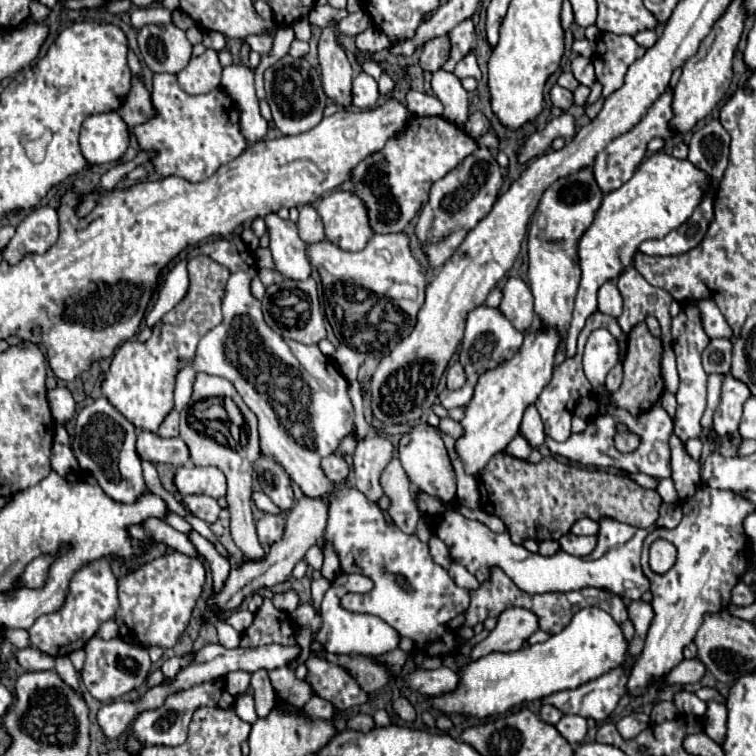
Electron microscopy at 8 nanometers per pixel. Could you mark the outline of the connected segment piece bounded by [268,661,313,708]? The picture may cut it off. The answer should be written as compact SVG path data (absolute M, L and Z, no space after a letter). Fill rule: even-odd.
M296 661L285 667L271 670L268 675L279 697L294 707L302 708L311 699L313 693L306 681L296 678L293 666L297 666Z

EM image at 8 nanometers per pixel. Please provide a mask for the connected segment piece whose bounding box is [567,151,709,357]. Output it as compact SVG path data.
M663 151L653 153L651 157L647 157L633 173L633 177L623 183L619 189L603 195L601 207L595 213L593 223L589 225L589 229L581 235L579 239L579 267L581 267L581 283L579 283L579 291L577 291L577 299L575 299L575 311L573 311L573 319L567 331L567 357L573 355L573 351L577 349L577 335L581 331L581 327L585 325L587 317L597 311L597 291L605 281L617 279L621 275L621 271L625 271L627 267L633 265L633 255L637 253L639 245L647 239L661 239L665 237L669 231L677 229L679 225L683 225L693 209L701 203L701 199L705 197L705 187L709 187L709 175L701 169L697 169L689 159L675 159Z

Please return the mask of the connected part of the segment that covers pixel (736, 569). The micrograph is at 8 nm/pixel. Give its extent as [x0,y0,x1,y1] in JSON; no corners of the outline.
[629,491,755,695]

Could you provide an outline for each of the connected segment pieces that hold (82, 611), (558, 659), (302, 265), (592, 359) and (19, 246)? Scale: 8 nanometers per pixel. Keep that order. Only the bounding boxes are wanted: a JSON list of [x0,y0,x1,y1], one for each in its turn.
[[29,557,117,657],[427,607,627,717],[265,213,311,279],[583,329,619,397],[5,207,57,263]]

